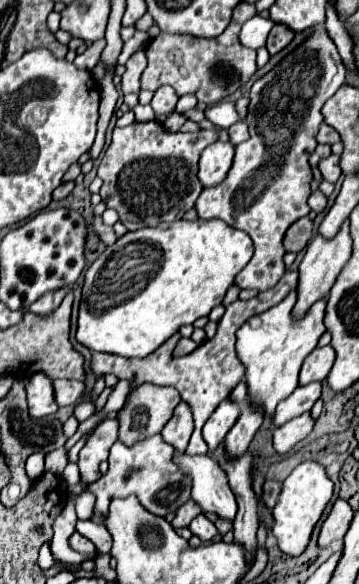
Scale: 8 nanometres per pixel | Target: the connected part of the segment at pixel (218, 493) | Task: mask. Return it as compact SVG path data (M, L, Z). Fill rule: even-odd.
M175 452L175 460L179 468L193 478L191 498L201 504L203 512L213 512L223 520L233 522L237 514L235 496L227 484L225 472L219 464L205 456L187 456Z

